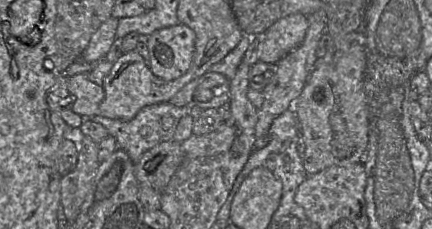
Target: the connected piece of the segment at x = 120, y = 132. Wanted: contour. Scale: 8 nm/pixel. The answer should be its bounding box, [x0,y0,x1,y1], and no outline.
[81,102,190,164]

